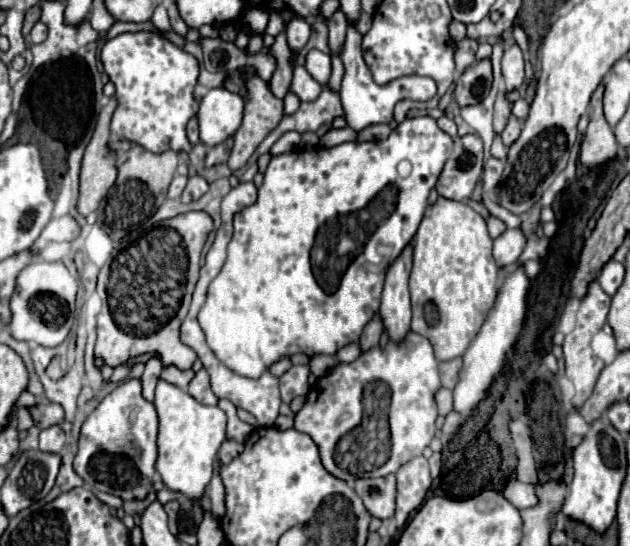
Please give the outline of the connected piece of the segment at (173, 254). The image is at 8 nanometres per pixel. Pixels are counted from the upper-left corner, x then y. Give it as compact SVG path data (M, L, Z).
M185 212L155 224L143 236L127 236L119 242L117 250L113 252L109 280L105 284L105 302L97 316L95 366L101 366L105 362L115 368L119 364L125 364L131 356L141 356L147 352L159 354L163 358L163 366L173 364L181 370L193 366L197 354L179 340L179 328L189 310L193 288L199 280L199 258L211 230L213 218L207 212Z

